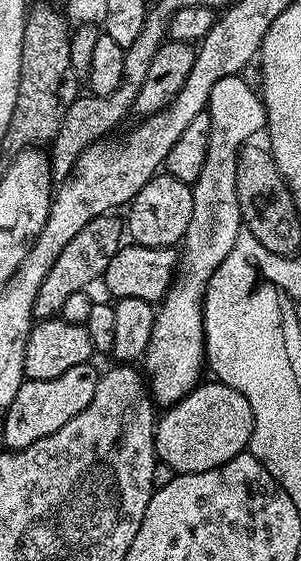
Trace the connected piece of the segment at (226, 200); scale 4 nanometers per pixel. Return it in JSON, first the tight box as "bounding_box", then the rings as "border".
{"bounding_box":[143,74,267,406],"border":[[[241,74],[219,78],[219,82],[211,86],[207,109],[207,158],[203,160],[199,178],[191,186],[191,226],[187,226],[187,234],[179,252],[179,267],[173,286],[156,305],[157,317],[151,330],[151,342],[143,357],[147,387],[154,401],[161,406],[178,404],[202,379],[201,368],[203,372],[207,360],[203,330],[205,291],[223,258],[231,254],[235,238],[243,231],[237,197],[237,154],[256,137],[253,136],[256,132],[264,133],[267,128],[265,101],[261,99],[258,89],[254,85],[252,88],[245,78]]]}

